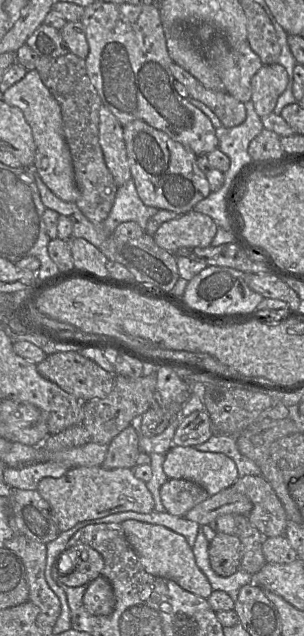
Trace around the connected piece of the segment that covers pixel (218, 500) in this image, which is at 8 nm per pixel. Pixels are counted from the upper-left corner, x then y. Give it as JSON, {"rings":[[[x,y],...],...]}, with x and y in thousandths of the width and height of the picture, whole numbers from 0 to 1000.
{"rings":[[[750,766],[638,796],[609,814],[664,827],[734,808],[816,810],[829,799],[832,791],[806,777]]]}

